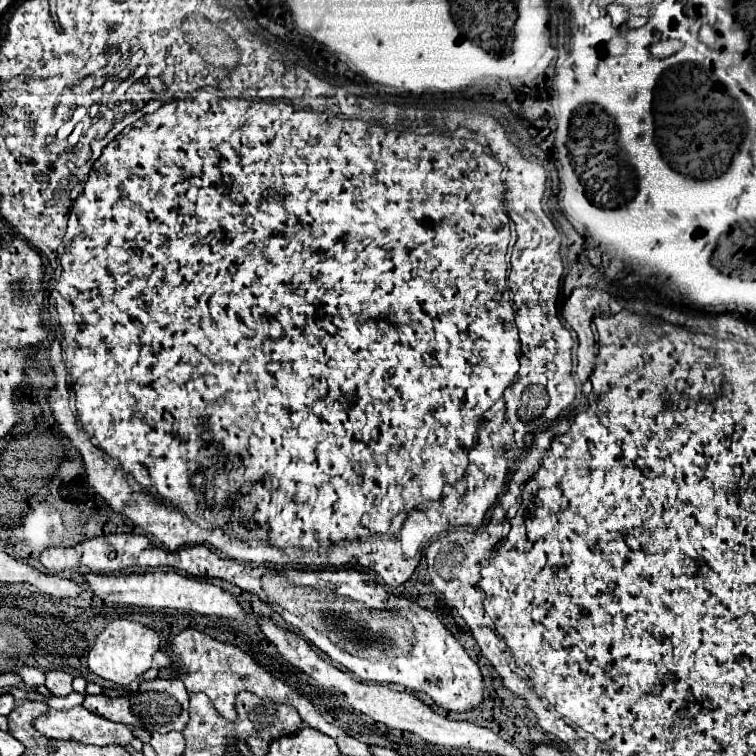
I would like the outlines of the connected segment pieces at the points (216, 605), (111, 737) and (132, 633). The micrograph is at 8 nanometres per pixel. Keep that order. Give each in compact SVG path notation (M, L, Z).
M145 572L145 574L131 574L131 576L83 574L83 578L89 584L89 590L105 602L127 604L127 606L147 606L147 608L175 608L175 610L187 610L187 612L191 610L197 614L223 616L237 622L243 622L247 618L243 608L229 592L223 592L221 588L209 582L199 582L177 572Z
M75 706L71 710L47 710L47 714L33 720L33 728L47 738L63 738L77 740L95 746L107 744L129 744L135 736L133 732L117 722L105 720L83 706Z
M113 620L95 640L95 646L89 652L89 670L113 684L129 686L133 680L143 676L151 668L151 658L159 650L159 636L155 630L131 622L131 620Z

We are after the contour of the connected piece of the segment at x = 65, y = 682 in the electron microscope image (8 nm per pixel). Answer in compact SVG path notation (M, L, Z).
M47 672L45 686L53 696L67 696L73 692L71 682L73 682L73 676L67 672Z

